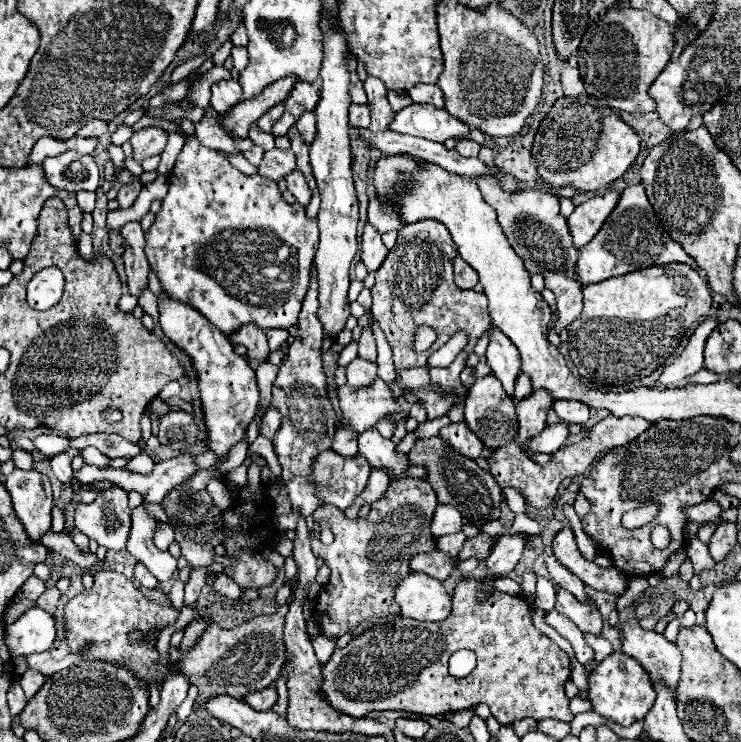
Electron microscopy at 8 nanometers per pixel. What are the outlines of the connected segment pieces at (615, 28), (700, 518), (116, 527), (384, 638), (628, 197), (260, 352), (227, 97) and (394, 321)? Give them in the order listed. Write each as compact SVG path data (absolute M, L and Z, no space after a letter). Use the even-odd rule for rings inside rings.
M610 8L602 18L598 18L586 34L582 36L580 52L578 52L578 68L586 92L606 102L616 112L630 114L648 114L654 112L656 102L648 96L648 88L660 76L660 72L670 62L674 50L674 26L666 24L658 16L626 8L626 16L622 10Z
M710 498L710 500L702 502L702 504L696 504L696 506L688 508L688 520L692 520L692 522L708 522L708 520L718 518L720 512L722 512L720 504Z
M112 486L98 494L92 504L76 506L76 528L108 550L124 550L132 526L128 494Z
M460 578L452 596L452 612L442 622L420 622L400 616L394 622L372 626L352 638L348 646L336 648L330 660L322 664L324 696L328 696L328 704L352 718L364 718L374 710L408 710L414 714L438 716L450 710L488 704L492 716L500 724L512 724L526 717L572 722L574 714L570 714L564 694L564 684L570 678L568 654L534 626L532 602L524 596L510 596L498 590L492 590L486 600L480 600L480 584L484 584L480 578ZM464 648L476 652L476 668L466 678L454 678L448 672L448 658Z
M628 186L600 228L600 232L580 250L580 260L576 264L576 280L582 286L602 282L610 276L618 274L628 274L638 268L648 268L648 266L658 266L658 264L670 264L670 262L684 262L696 268L696 262L668 236L668 232L662 228L660 220L656 218L644 186Z
M246 324L244 328L238 328L228 336L232 344L244 344L248 348L248 358L266 360L268 358L268 340L266 332L262 328L256 328L254 324Z
M222 80L222 82L216 82L212 84L212 98L210 98L210 104L212 108L218 112L218 114L224 114L228 112L234 104L238 104L242 96L242 88L236 80Z
M422 220L416 224L408 224L398 232L396 246L388 252L382 266L374 272L376 284L372 286L370 310L374 318L378 320L380 328L384 330L388 344L392 346L396 372L428 366L428 356L436 352L440 346L444 346L458 330L466 330L470 336L464 352L448 368L430 368L430 382L434 386L440 386L440 392L432 388L412 390L412 394L426 408L428 420L446 416L448 410L460 400L456 394L456 390L462 386L460 372L466 368L466 360L474 352L476 342L490 326L488 310L486 310L486 296L482 292L456 288L454 284L452 260L456 256L458 252L446 226L438 224L436 220ZM422 324L434 328L438 334L438 340L430 346L430 350L416 352L414 336L416 336L416 328Z

